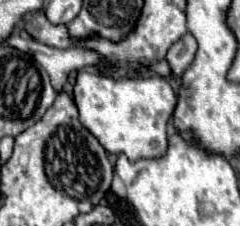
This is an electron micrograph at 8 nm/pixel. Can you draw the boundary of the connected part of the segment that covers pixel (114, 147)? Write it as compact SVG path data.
M80 72L74 86L74 102L82 126L98 138L106 152L114 156L126 154L130 162L142 158L158 160L166 154L166 126L176 104L176 94L164 76L150 74L142 80L110 80L94 72Z

